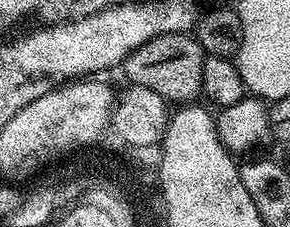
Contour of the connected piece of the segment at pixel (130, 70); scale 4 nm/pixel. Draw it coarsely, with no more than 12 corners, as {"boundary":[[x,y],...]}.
{"boundary":[[161,35],[132,51],[124,74],[174,105],[202,95],[204,52]]}

